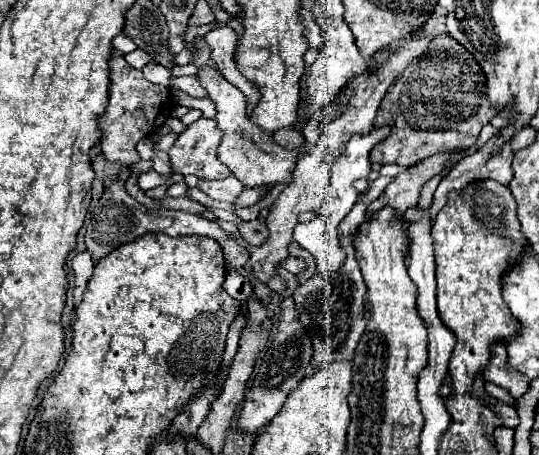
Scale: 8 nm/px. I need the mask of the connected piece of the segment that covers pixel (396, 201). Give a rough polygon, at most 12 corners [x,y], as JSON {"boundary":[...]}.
{"boundary":[[432,155],[386,187],[368,205],[366,219],[390,205],[404,213],[418,203],[422,185],[444,171],[450,155]]}

